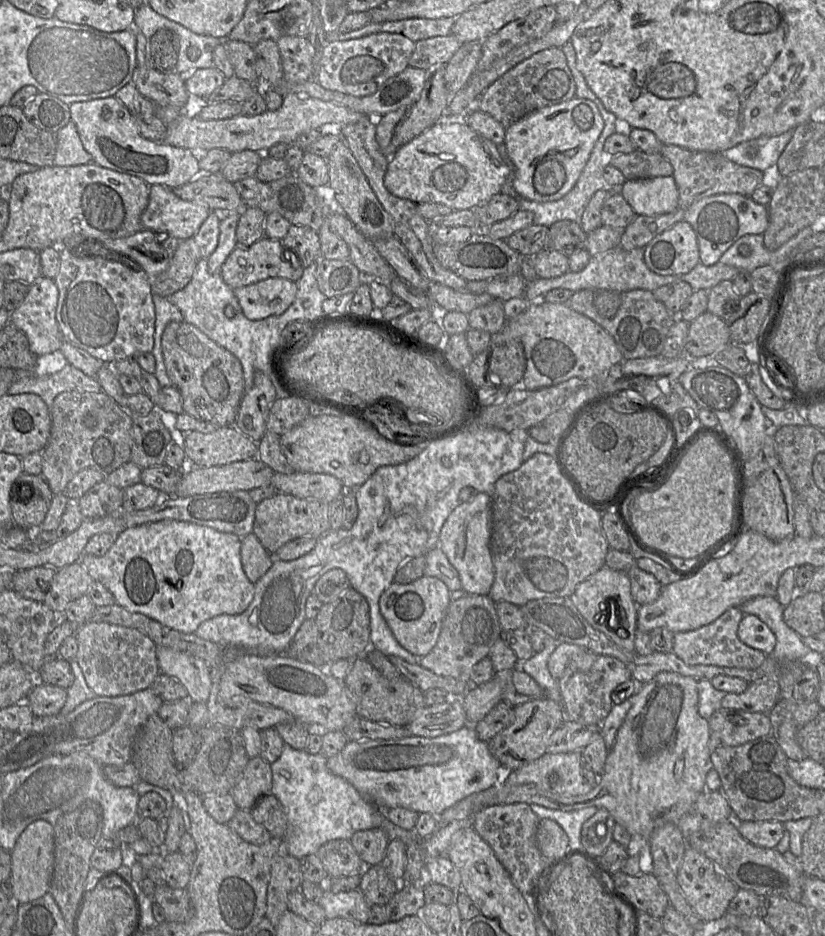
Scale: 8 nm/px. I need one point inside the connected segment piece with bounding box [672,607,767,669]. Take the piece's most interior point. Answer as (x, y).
(717, 643)

